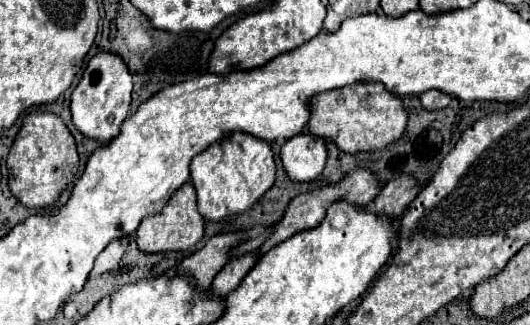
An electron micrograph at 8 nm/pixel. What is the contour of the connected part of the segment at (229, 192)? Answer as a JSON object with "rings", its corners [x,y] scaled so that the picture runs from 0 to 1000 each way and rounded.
{"rings":[[[438,409],[423,434],[396,446],[358,502],[358,551],[374,600],[374,649],[389,680],[419,680],[423,668],[460,655],[517,569],[517,471],[509,440],[468,409]]]}

